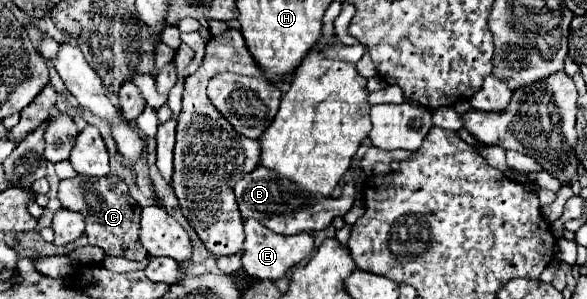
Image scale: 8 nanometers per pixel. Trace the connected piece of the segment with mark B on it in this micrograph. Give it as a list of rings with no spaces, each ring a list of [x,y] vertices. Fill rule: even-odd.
[[[257,166],[251,174],[247,174],[235,184],[235,196],[241,216],[245,220],[255,218],[277,234],[299,234],[327,228],[335,216],[345,216],[351,210],[353,194],[355,184],[353,178],[347,176],[343,184],[343,194],[339,198],[321,198],[319,194],[305,194],[305,190],[297,190],[297,186],[289,182],[289,178],[281,178],[281,174],[265,166]]]

